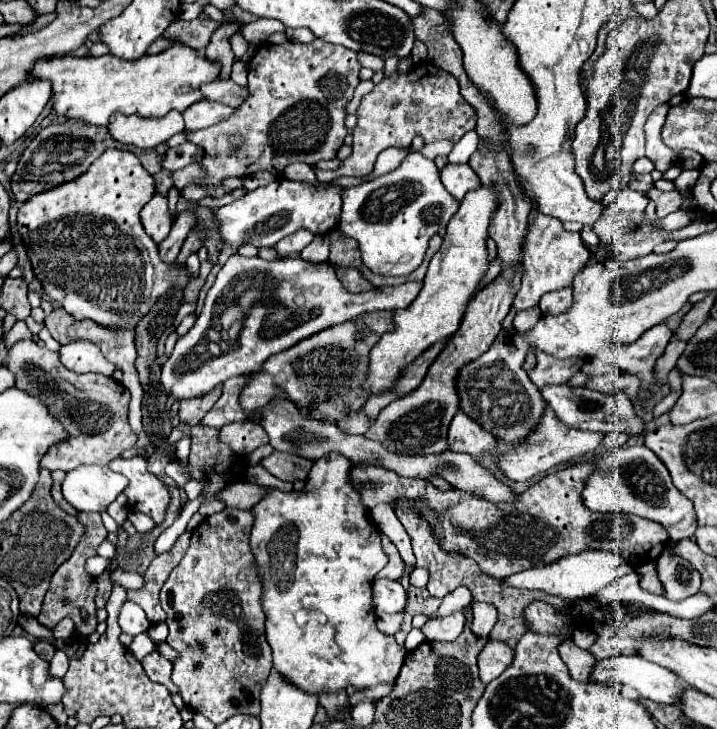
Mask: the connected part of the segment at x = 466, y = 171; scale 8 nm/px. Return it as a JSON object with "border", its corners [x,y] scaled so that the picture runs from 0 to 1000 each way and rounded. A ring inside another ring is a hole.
{"border":[[[622,225],[619,255],[636,274],[644,274],[653,261],[661,261],[669,255],[669,247],[653,225]]]}

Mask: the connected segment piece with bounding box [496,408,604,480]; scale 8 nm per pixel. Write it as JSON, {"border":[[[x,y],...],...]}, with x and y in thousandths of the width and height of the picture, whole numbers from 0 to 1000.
{"border":[[[762,560],[756,579],[748,584],[745,595],[739,595],[736,604],[731,609],[725,609],[722,615],[714,615],[709,623],[695,626],[692,636],[711,658],[736,658],[753,647],[764,647],[767,642],[787,636],[798,628],[828,620],[840,609],[840,604],[842,604],[842,595],[837,595],[837,593],[812,593],[812,590],[792,587],[773,571],[773,565],[767,560]]]}

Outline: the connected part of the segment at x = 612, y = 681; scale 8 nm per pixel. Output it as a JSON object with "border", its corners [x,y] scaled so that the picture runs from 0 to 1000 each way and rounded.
{"border":[[[856,900],[845,905],[834,905],[834,911],[828,911],[828,936],[840,936],[848,941],[868,941],[868,938],[879,941],[890,949],[893,957],[904,957],[918,966],[943,966],[951,952],[948,933],[940,922],[912,908],[904,908],[895,900]]]}

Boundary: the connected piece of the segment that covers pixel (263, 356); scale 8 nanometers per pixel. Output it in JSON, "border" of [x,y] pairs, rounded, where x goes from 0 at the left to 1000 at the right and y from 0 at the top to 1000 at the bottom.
{"border":[[[326,346],[304,373],[285,425],[259,461],[254,461],[237,494],[226,502],[223,527],[243,549],[285,543],[324,516],[357,510],[379,486],[457,447],[483,442],[516,425],[566,422],[586,401],[589,387],[563,387],[522,401],[488,403],[480,398],[460,365],[432,365],[418,351],[365,357]]]}

